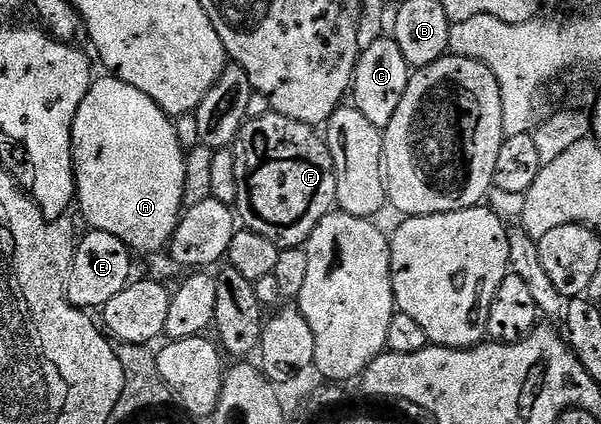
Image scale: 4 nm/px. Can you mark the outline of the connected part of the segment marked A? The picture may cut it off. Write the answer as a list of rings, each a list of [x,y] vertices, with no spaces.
[[[104,74],[104,79],[96,78],[92,82],[90,89],[85,93],[85,101],[77,109],[77,117],[73,121],[71,130],[71,148],[75,158],[75,189],[77,192],[77,207],[83,210],[83,219],[88,224],[88,228],[96,231],[111,231],[115,235],[120,235],[124,243],[131,248],[132,252],[139,251],[159,251],[168,246],[177,229],[180,218],[185,210],[183,194],[186,191],[186,152],[183,149],[174,120],[160,108],[158,102],[149,95],[126,82],[124,79],[116,77],[114,74]]]

